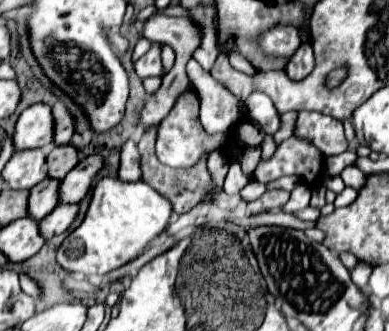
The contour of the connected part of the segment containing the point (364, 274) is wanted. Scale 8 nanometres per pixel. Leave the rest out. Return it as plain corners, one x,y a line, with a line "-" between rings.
359,261
358,265
351,272
351,279
358,287
365,291
365,287
368,283
372,270
372,267
366,265
366,263

